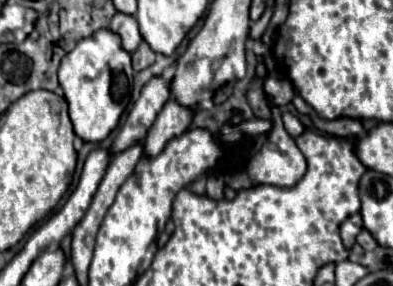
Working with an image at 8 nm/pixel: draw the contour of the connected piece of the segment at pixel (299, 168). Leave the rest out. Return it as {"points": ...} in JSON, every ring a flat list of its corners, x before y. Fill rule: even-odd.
{"points":[[267,96,271,105,271,119,274,121,273,130,267,136,265,144,261,146,261,150,251,158,251,162,247,164,247,174,251,178,253,184,273,184,273,186,295,186,307,170,307,162,303,152,297,148,295,140,285,132,282,122,282,110,276,106,271,96]]}

